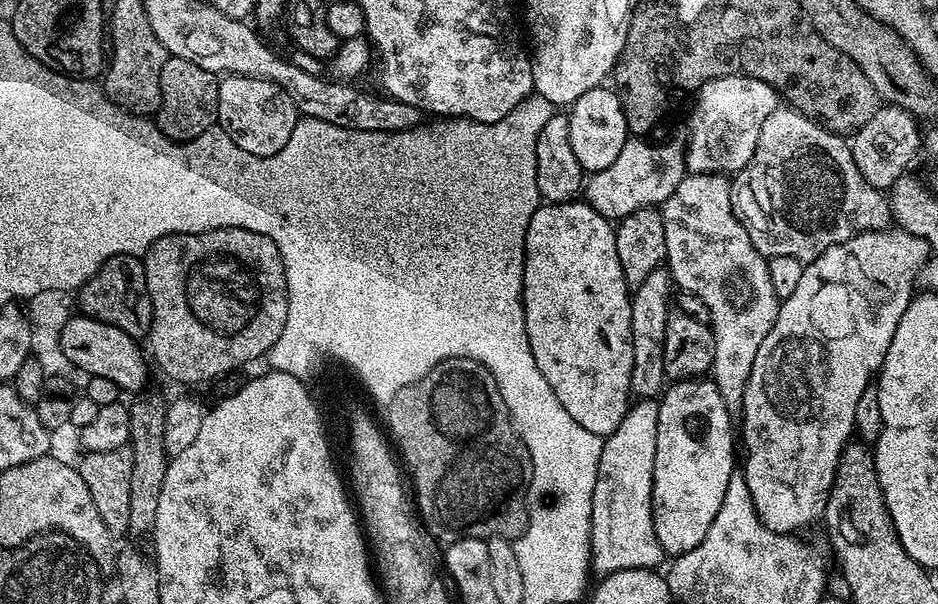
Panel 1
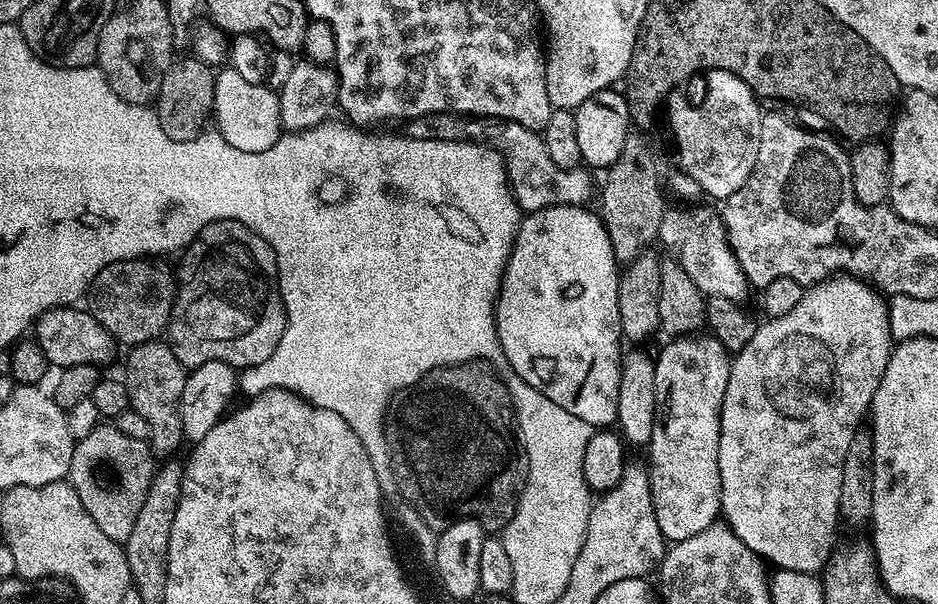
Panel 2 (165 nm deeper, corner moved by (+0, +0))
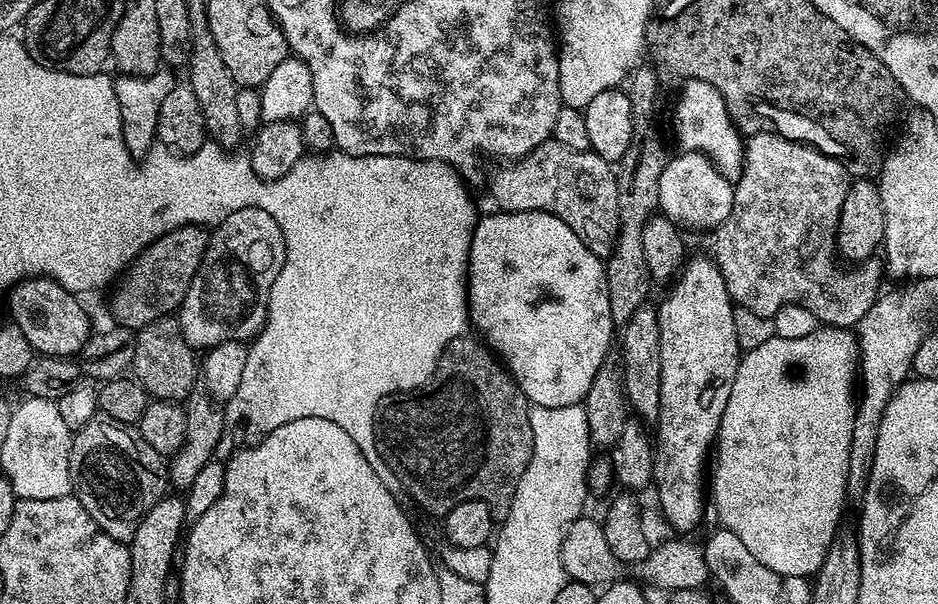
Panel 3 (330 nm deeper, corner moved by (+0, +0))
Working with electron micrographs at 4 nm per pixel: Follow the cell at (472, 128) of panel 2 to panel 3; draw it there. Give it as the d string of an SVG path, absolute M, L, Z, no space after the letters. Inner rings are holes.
M551 139L538 145L534 151L523 156L521 160L511 161L500 167L504 168L498 169L492 176L492 196L496 199L495 207L497 209L505 212L549 212L558 218L562 218L562 222L566 222L566 226L570 226L570 230L574 230L574 234L578 234L578 238L582 238L582 242L586 242L586 246L594 255L601 258L612 255L612 245L616 243L616 235L620 229L620 211L618 210L618 186L616 185L617 173L609 161L602 159L597 152L570 150L570 146L562 146L562 142Z

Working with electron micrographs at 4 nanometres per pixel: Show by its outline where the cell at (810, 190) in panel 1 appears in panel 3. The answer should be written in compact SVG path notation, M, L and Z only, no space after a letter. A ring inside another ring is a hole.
M760 131L764 132L747 137L744 169L732 190L734 202L730 206L730 218L726 218L726 222L714 232L714 259L726 282L726 290L739 307L754 310L754 314L773 317L782 306L797 304L810 310L821 325L855 329L882 292L882 268L879 263L865 262L843 272L832 265L832 256L834 260L837 255L836 228L840 225L842 198L846 198L850 177L833 156L803 142L787 140L777 132Z

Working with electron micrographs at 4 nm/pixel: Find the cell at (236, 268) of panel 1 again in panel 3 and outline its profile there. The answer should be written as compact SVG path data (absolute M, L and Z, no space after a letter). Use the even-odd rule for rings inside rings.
M261 208L234 210L211 229L208 248L202 262L190 282L190 290L180 303L178 321L185 342L193 350L216 348L231 340L251 342L264 329L264 319L268 317L268 295L274 282L284 271L286 242L278 222Z

